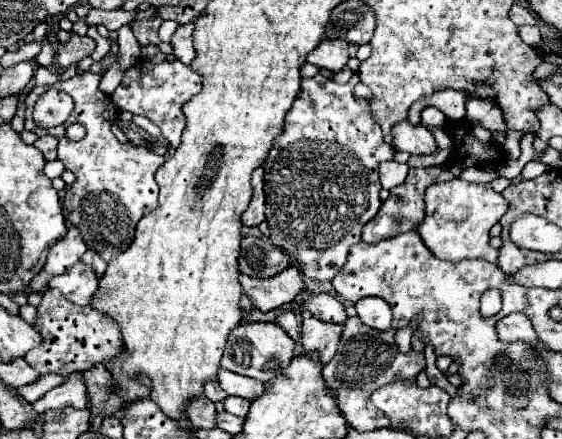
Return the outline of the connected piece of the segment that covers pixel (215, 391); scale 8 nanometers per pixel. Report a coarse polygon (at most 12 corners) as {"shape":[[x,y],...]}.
{"shape":[[212,378],[204,384],[204,396],[224,402],[228,394]]}

